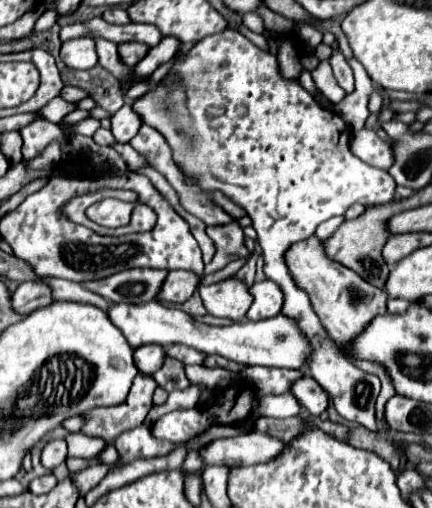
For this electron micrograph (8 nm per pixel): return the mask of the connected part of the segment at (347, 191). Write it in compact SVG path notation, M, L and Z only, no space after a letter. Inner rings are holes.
M223 29L201 39L175 63L171 75L177 75L181 81L171 89L157 89L153 95L145 93L133 103L135 111L141 115L143 123L153 123L153 127L169 139L173 159L181 163L185 171L193 171L193 175L201 179L203 191L223 191L231 201L247 211L263 249L265 275L285 291L281 313L297 315L305 331L313 331L313 335L321 335L321 339L325 339L317 349L317 355L313 355L313 363L309 363L311 377L331 395L333 405L343 419L355 421L369 431L379 431L375 421L375 401L381 391L379 377L361 371L351 361L337 355L337 347L333 347L333 341L327 337L327 331L321 329L317 315L313 315L313 309L309 307L309 297L297 289L293 279L289 279L283 255L293 243L309 239L319 223L335 215L345 215L353 203L381 205L393 201L393 177L385 169L371 167L357 159L349 147L351 129L347 123L333 109L321 109L321 105L299 83L285 83L285 79L277 75L277 57L255 47L235 29Z

